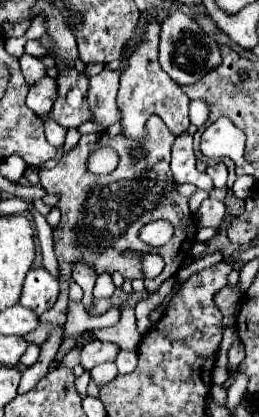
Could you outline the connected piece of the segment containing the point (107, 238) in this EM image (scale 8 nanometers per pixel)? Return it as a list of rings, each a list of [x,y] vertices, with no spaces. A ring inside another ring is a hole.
[[[152,115],[152,117],[148,119],[148,141],[144,143],[148,157],[142,159],[142,161],[138,161],[138,163],[132,163],[132,159],[130,159],[130,151],[132,151],[136,145],[132,145],[132,141],[128,141],[128,137],[124,137],[124,135],[120,133],[120,135],[116,135],[116,137],[112,137],[112,139],[108,137],[108,141],[104,141],[104,139],[106,139],[106,133],[104,133],[104,135],[94,135],[94,133],[92,133],[92,135],[82,135],[82,139],[78,141],[78,145],[72,147],[68,153],[64,153],[56,167],[52,167],[52,169],[38,169],[40,185],[46,189],[46,193],[60,193],[58,209],[62,211],[62,219],[60,219],[60,225],[54,229],[54,251],[56,251],[56,257],[58,257],[58,263],[60,263],[60,273],[62,273],[62,277],[60,277],[60,297],[58,297],[56,305],[54,305],[52,309],[48,309],[46,313],[40,315],[40,325],[36,327],[36,331],[24,335],[24,341],[28,341],[28,343],[42,345],[44,339],[48,337],[48,333],[50,333],[54,327],[64,325],[64,321],[66,321],[66,303],[68,303],[68,279],[72,279],[70,273],[72,273],[72,263],[74,263],[76,259],[84,259],[84,261],[92,263],[98,275],[104,273],[104,271],[106,271],[106,273],[120,271],[126,279],[144,279],[144,281],[146,281],[140,261],[138,261],[136,257],[128,257],[126,251],[156,253],[156,255],[160,255],[160,257],[164,259],[164,271],[162,271],[158,277],[148,279],[148,281],[144,283],[144,287],[146,287],[148,293],[156,293],[156,291],[160,289],[160,285],[162,285],[166,279],[170,279],[170,277],[182,267],[182,263],[186,261],[186,257],[190,255],[190,249],[192,249],[192,243],[194,243],[194,237],[196,237],[196,223],[194,223],[194,217],[192,217],[192,213],[190,213],[188,199],[176,189],[176,183],[172,181],[172,173],[170,173],[170,147],[172,147],[172,143],[174,143],[176,135],[164,125],[164,121],[162,121],[158,115]],[[100,145],[110,145],[110,147],[114,147],[114,149],[118,151],[118,155],[120,155],[120,165],[118,165],[118,169],[112,171],[110,175],[92,175],[92,173],[86,171],[86,159],[88,159],[90,151],[96,149],[96,147],[100,147]],[[154,219],[168,219],[168,221],[172,223],[172,227],[174,227],[172,239],[170,239],[166,245],[156,247],[156,249],[150,247],[150,245],[146,245],[146,243],[138,237],[140,229],[142,229],[148,221],[154,221]]]

